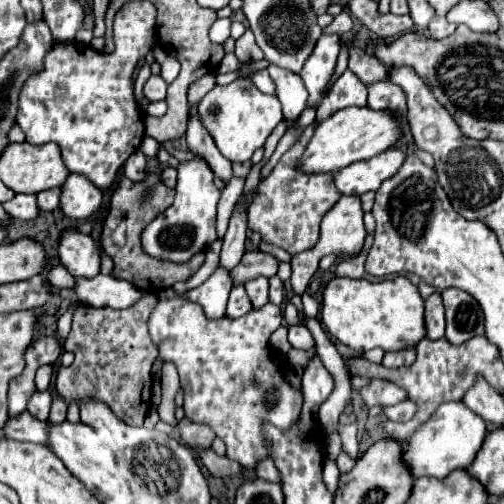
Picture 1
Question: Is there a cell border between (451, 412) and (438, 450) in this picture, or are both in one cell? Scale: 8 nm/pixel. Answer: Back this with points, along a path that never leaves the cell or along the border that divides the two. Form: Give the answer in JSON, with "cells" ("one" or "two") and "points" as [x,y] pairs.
{"cells":"one","points":[[450,431]]}

